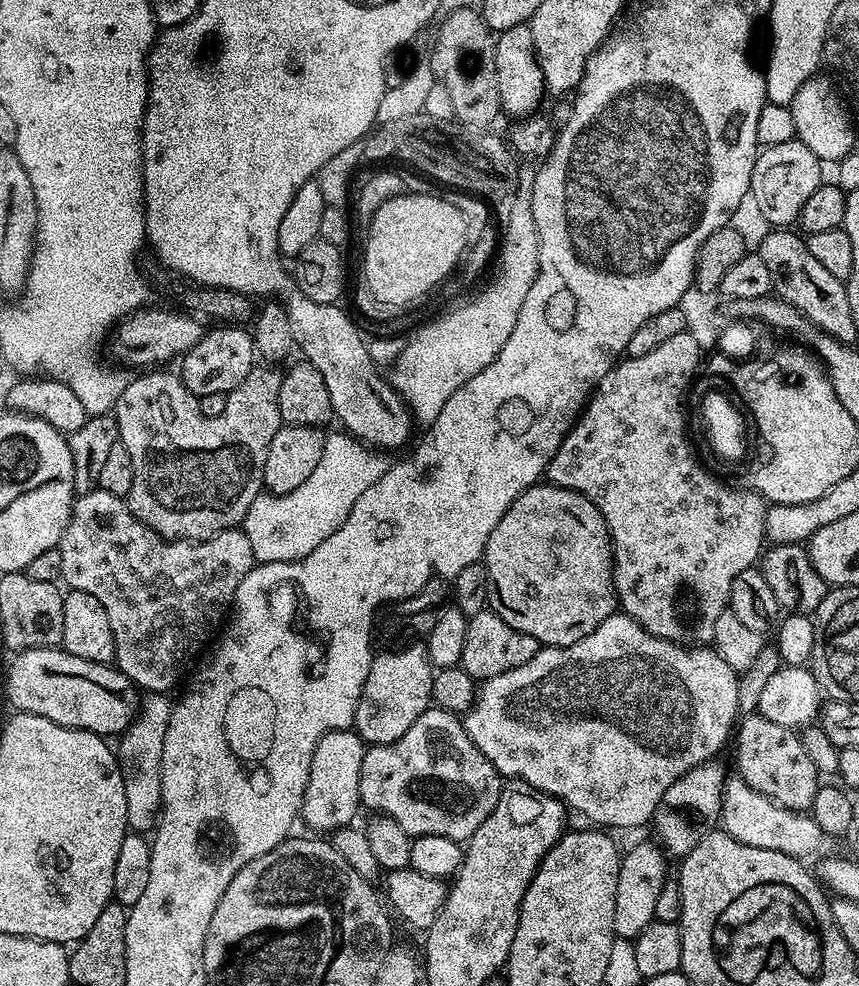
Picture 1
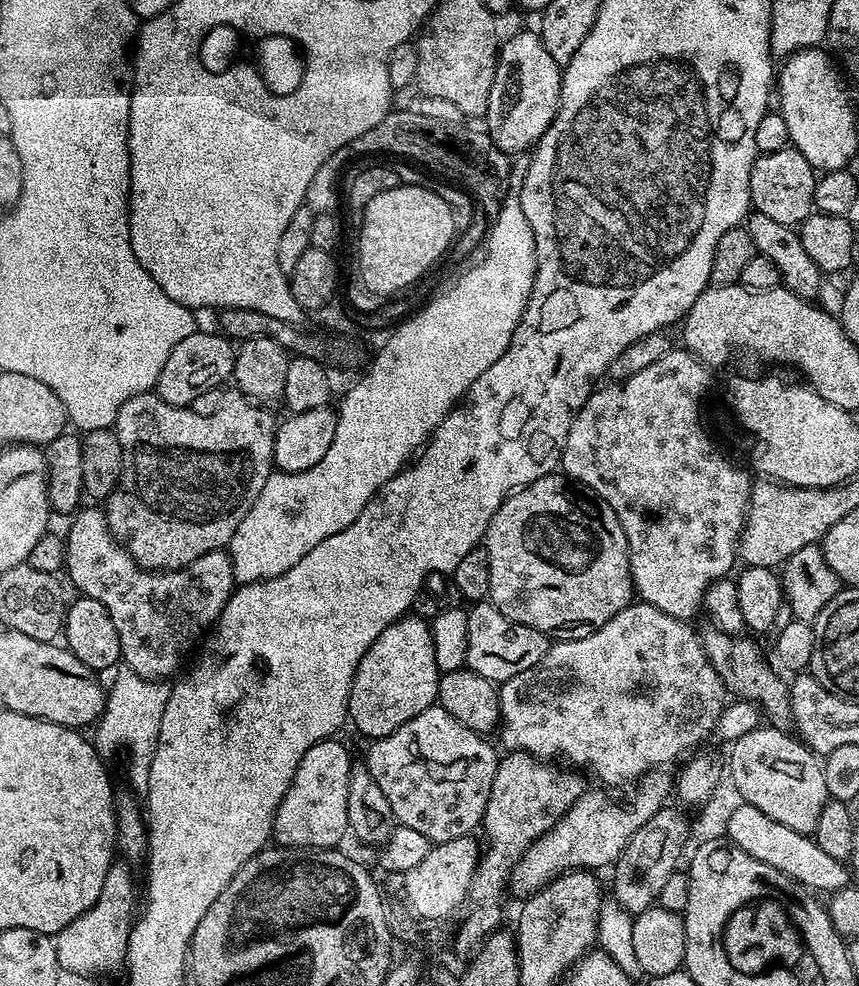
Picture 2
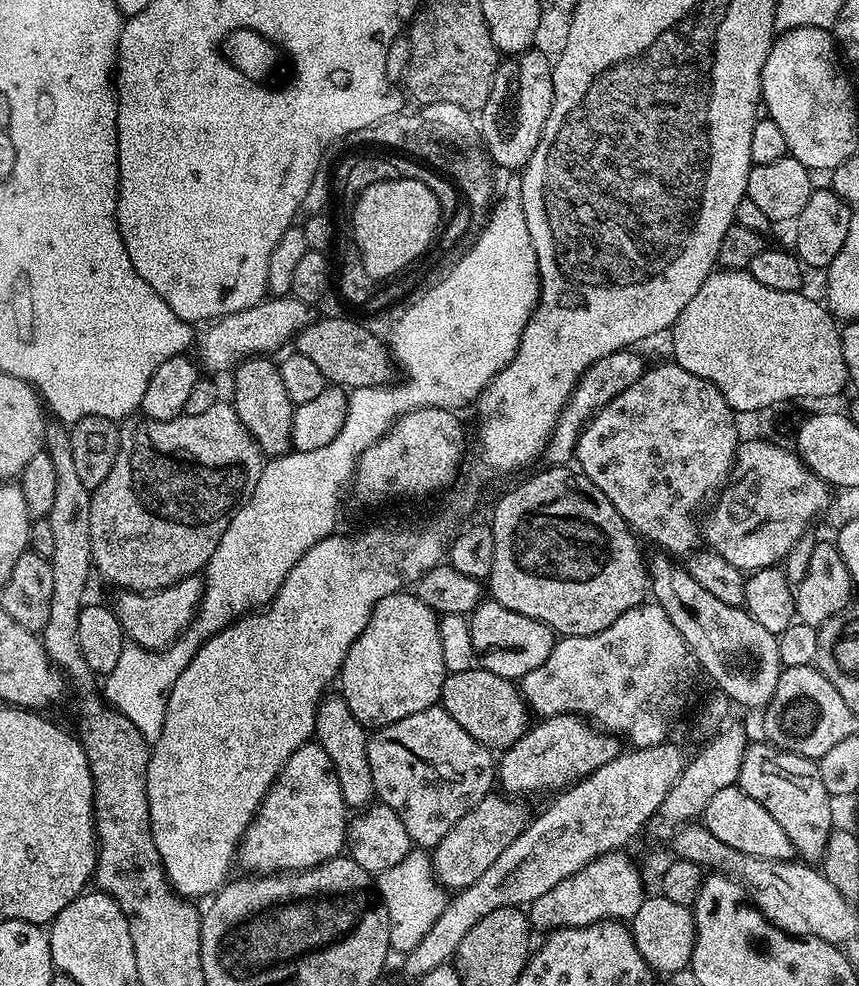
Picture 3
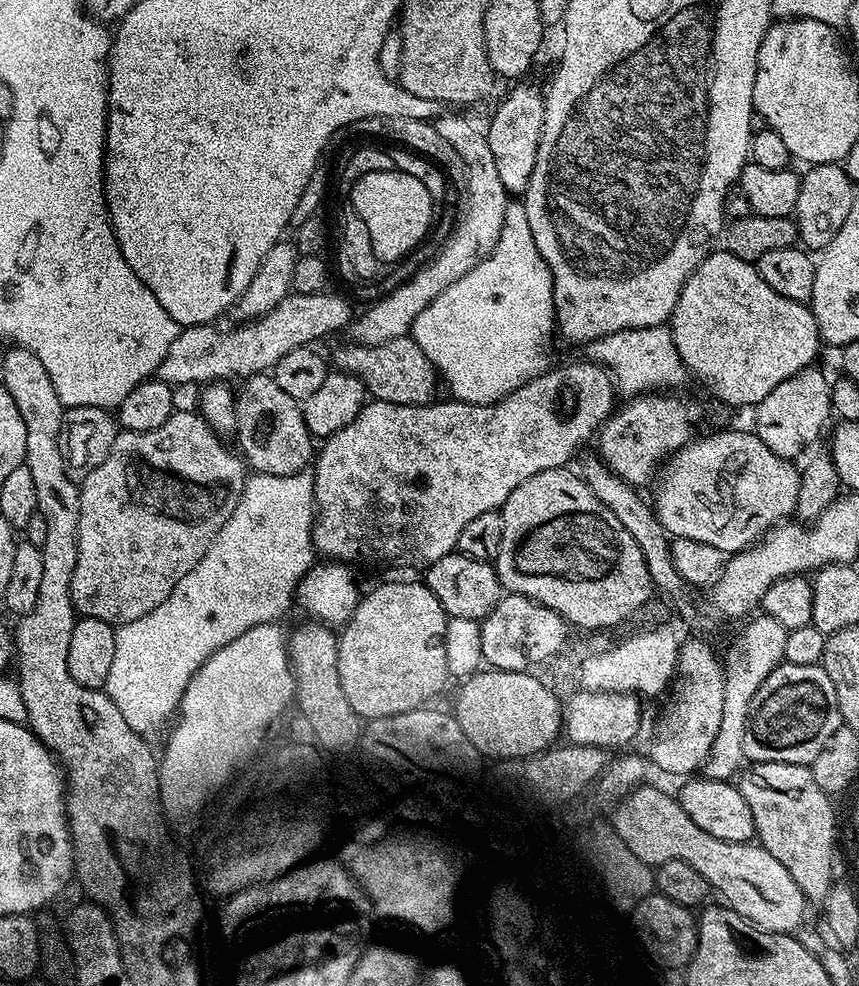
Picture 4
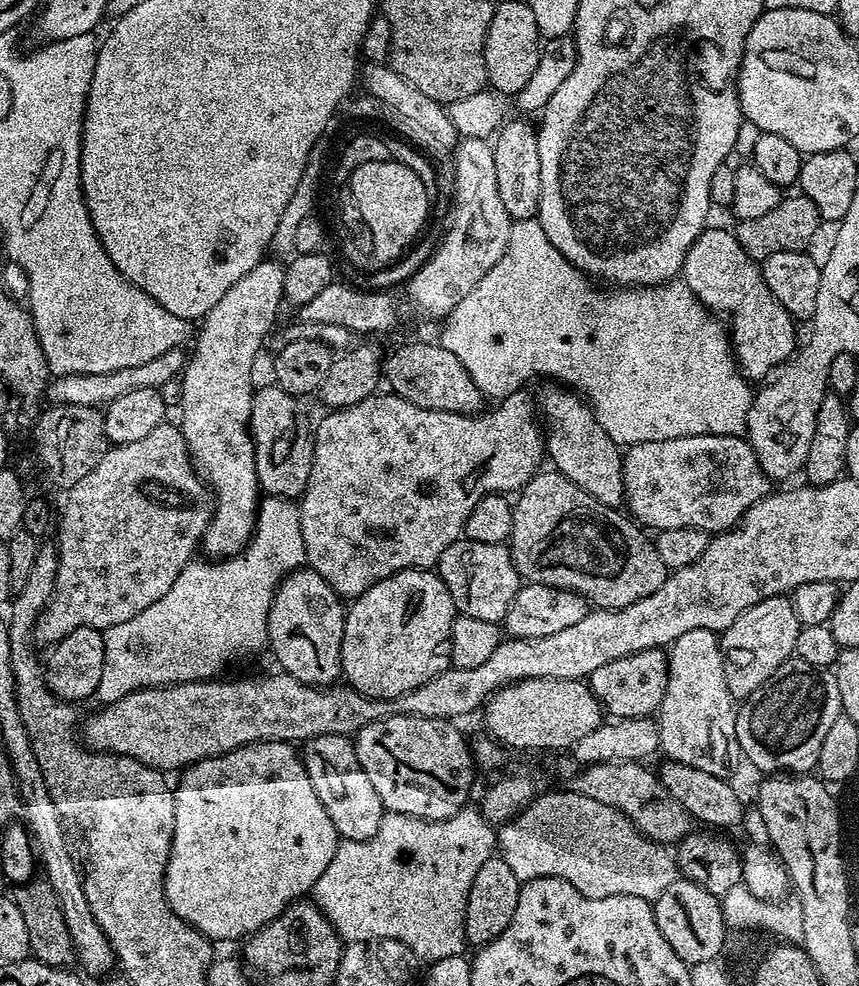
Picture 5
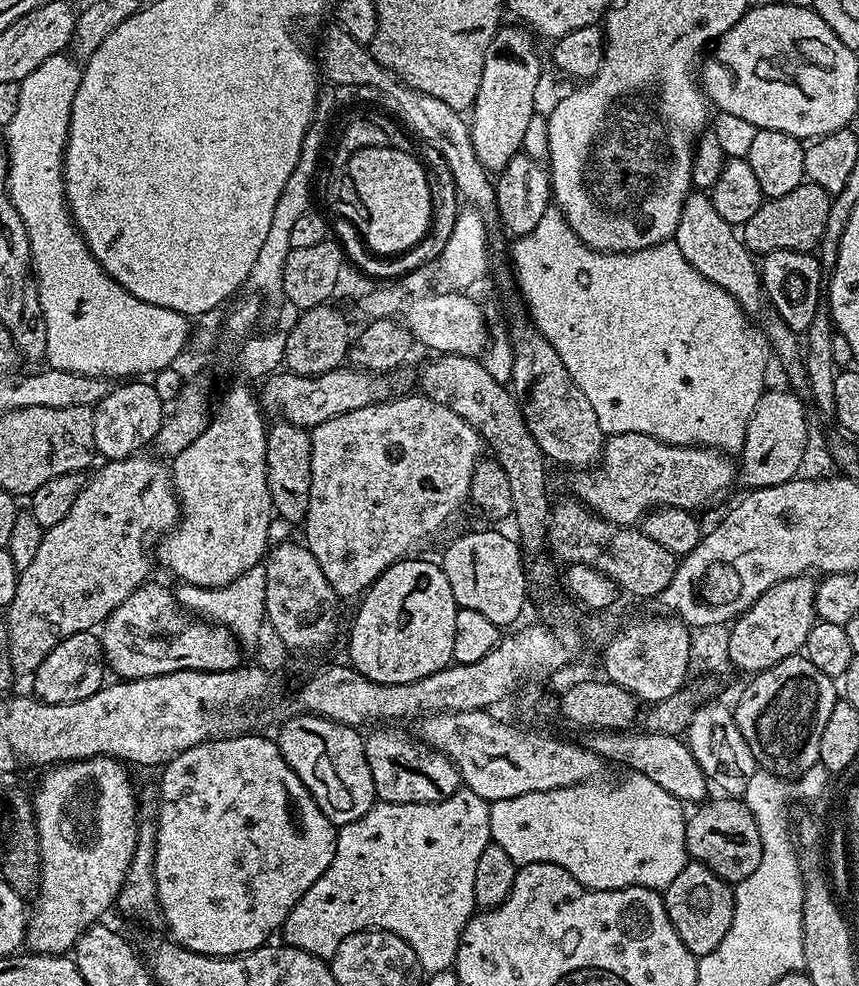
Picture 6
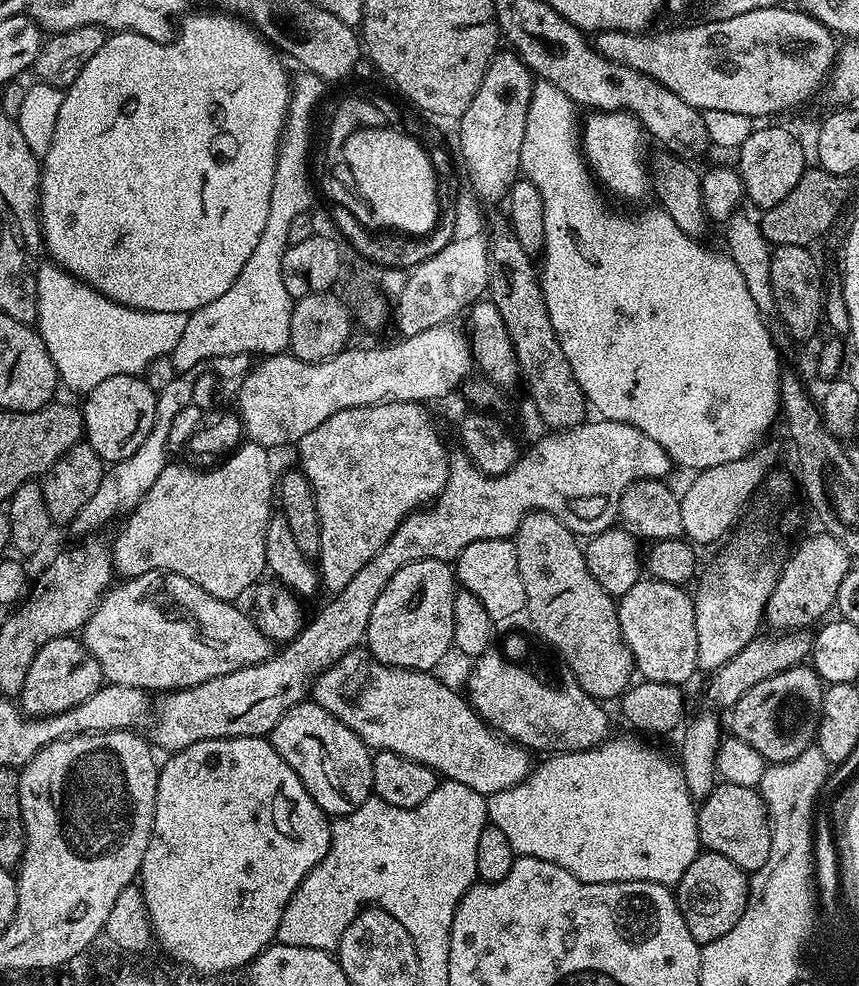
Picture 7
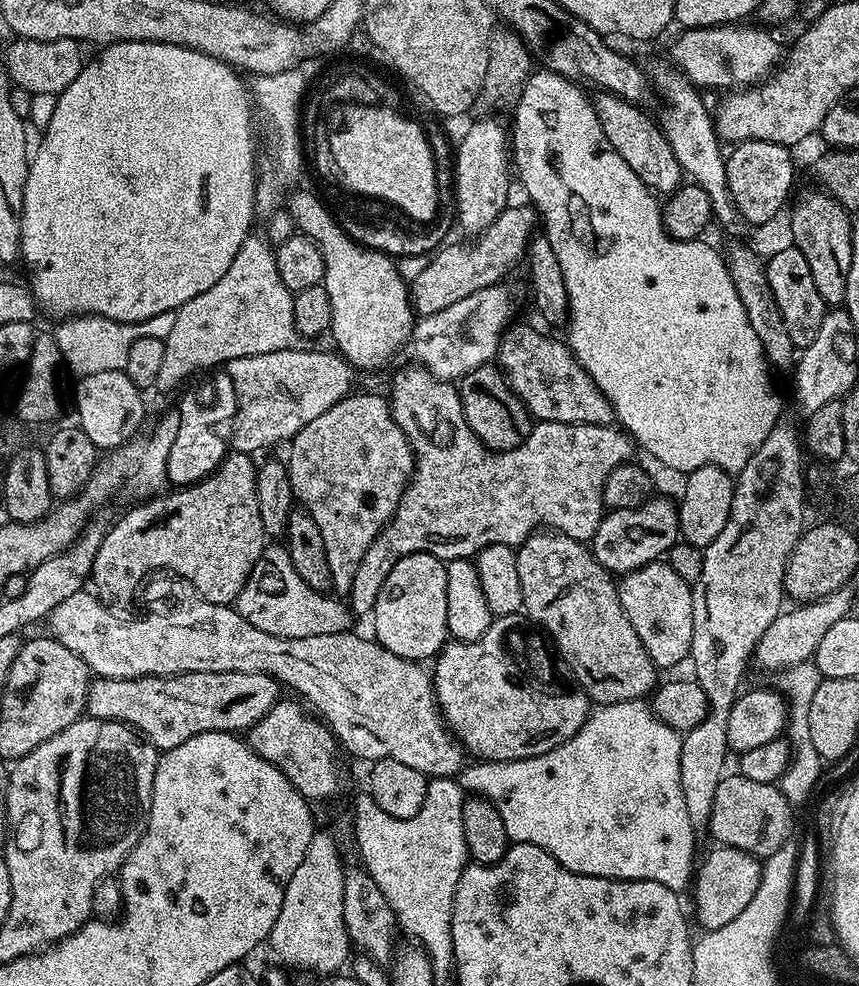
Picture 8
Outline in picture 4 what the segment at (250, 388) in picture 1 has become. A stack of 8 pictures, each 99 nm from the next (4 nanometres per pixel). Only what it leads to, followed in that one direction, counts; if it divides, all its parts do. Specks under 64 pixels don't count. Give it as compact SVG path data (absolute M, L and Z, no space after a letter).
M173 412L169 420L162 422L162 426L158 426L154 430L117 431L114 446L110 446L110 454L106 454L104 461L87 473L89 476L85 478L84 484L82 480L79 485L80 513L76 531L78 562L74 566L72 575L72 606L80 616L98 618L113 626L134 622L134 618L142 618L146 614L150 614L150 610L154 610L154 606L166 602L166 598L170 598L170 590L174 590L174 586L178 586L178 582L182 582L182 578L186 578L186 574L190 574L190 570L194 570L194 566L198 566L198 562L202 562L202 554L206 554L210 542L214 542L218 530L222 530L226 518L230 518L230 514L234 514L246 479L245 461L235 451L232 453L220 440L223 440L221 433L215 432L205 422L203 416L196 412Z

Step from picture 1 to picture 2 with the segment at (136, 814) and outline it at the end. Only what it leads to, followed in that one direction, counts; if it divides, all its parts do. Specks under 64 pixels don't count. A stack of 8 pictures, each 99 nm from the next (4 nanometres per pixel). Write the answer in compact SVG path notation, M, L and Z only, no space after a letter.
M126 666L121 667L116 674L112 688L110 684L106 692L104 713L94 725L94 743L101 757L109 758L115 752L125 752L128 755L128 780L133 788L131 791L144 794L148 791L150 762L154 762L154 750L158 746L158 730L162 730L162 713L166 711L166 702L172 689L163 680L144 680Z

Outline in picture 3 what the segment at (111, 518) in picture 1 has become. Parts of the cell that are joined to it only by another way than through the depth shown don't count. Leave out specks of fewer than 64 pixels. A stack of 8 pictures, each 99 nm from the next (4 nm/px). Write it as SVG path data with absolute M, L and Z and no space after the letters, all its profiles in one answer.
M199 575L188 576L157 592L121 591L114 611L125 637L139 648L159 650L169 648L198 615L200 599L204 597L204 581Z

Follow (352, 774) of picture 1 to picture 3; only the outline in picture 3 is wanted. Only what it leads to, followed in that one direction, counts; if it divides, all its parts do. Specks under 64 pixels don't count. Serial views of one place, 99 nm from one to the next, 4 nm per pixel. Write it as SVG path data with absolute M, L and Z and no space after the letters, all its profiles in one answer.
M309 742L302 745L298 750L294 750L294 754L290 754L290 758L282 766L282 770L278 774L278 778L270 786L270 790L266 794L266 798L260 804L260 809L256 811L255 818L250 822L250 826L244 831L244 836L240 840L238 849L238 864L240 864L252 874L271 874L273 872L295 872L301 868L313 868L322 862L332 860L335 856L341 855L345 851L344 844L348 840L348 829L350 827L349 809L342 806L342 786L338 786L338 778L334 772L334 766L330 760L330 754L326 754L326 750L322 750L322 746L315 742Z

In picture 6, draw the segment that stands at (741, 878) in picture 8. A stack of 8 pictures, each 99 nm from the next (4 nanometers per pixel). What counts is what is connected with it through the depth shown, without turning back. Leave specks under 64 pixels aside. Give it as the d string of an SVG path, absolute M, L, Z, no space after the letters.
M689 862L685 864L682 874L678 874L678 878L674 878L674 882L670 882L670 886L663 889L662 895L666 914L670 914L670 922L674 922L674 930L678 930L678 938L686 942L686 946L696 957L710 954L714 946L718 946L718 942L726 938L726 930L730 930L730 922L734 918L736 897L733 885L727 884L718 874L714 874L714 870L710 870L704 864Z

